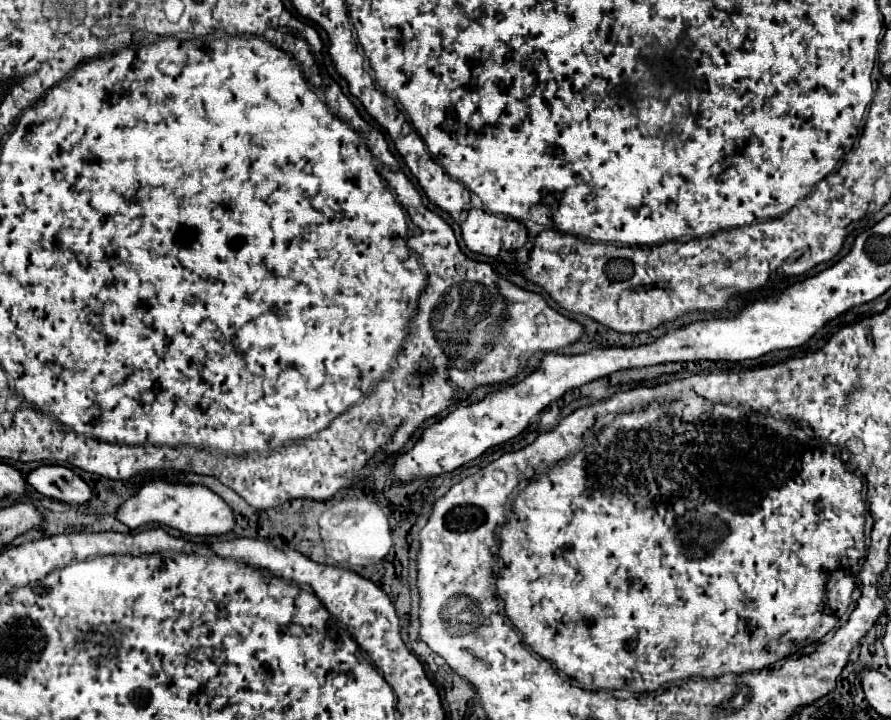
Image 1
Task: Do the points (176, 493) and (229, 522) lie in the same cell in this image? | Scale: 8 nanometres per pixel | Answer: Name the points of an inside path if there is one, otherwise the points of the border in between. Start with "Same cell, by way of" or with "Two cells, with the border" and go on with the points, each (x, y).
Same cell, by way of (198, 517)

